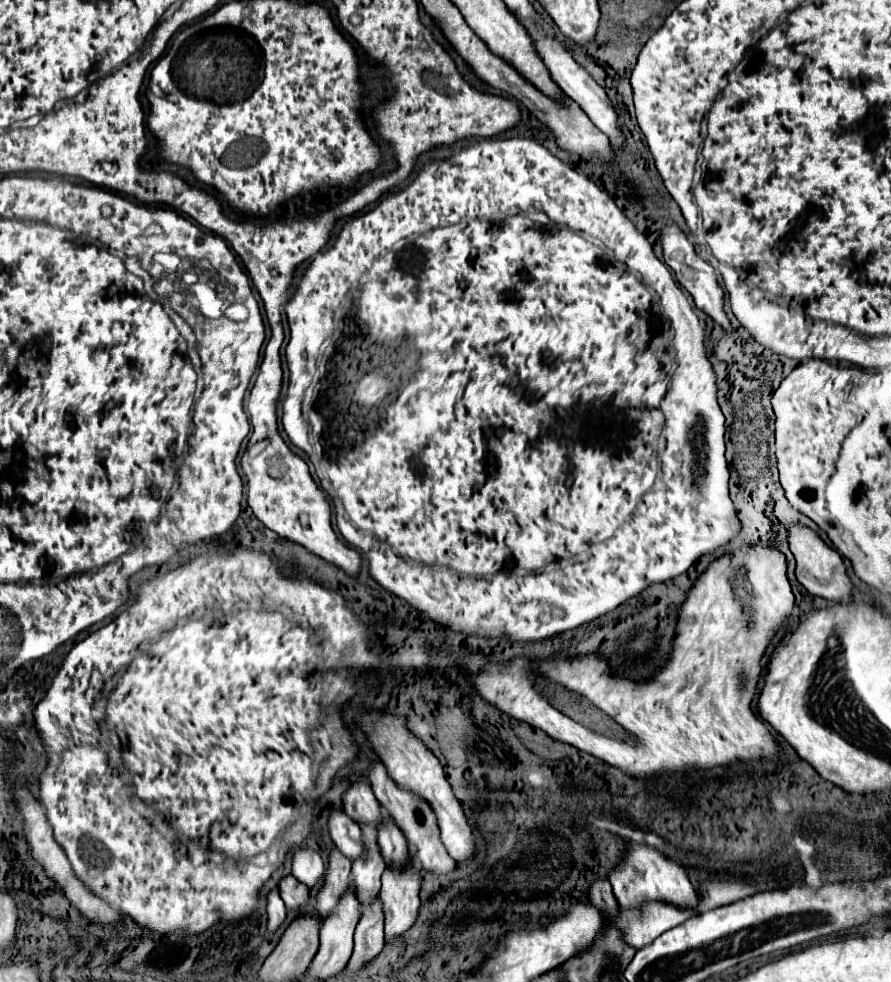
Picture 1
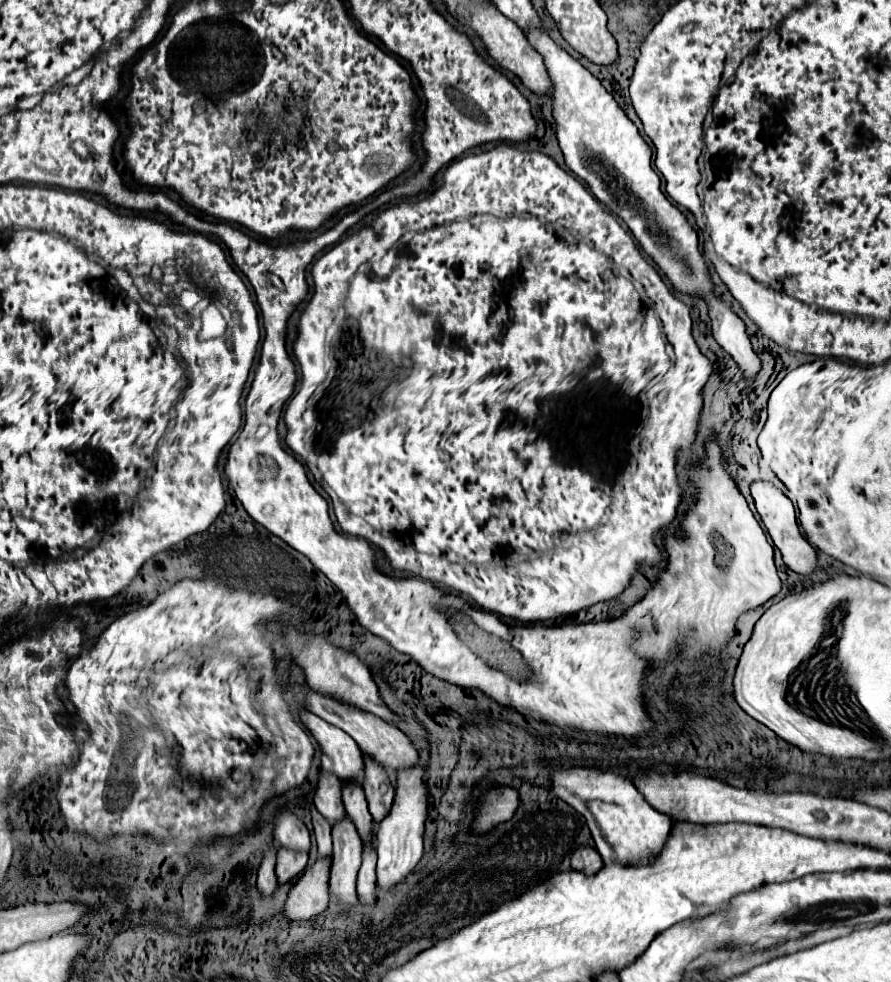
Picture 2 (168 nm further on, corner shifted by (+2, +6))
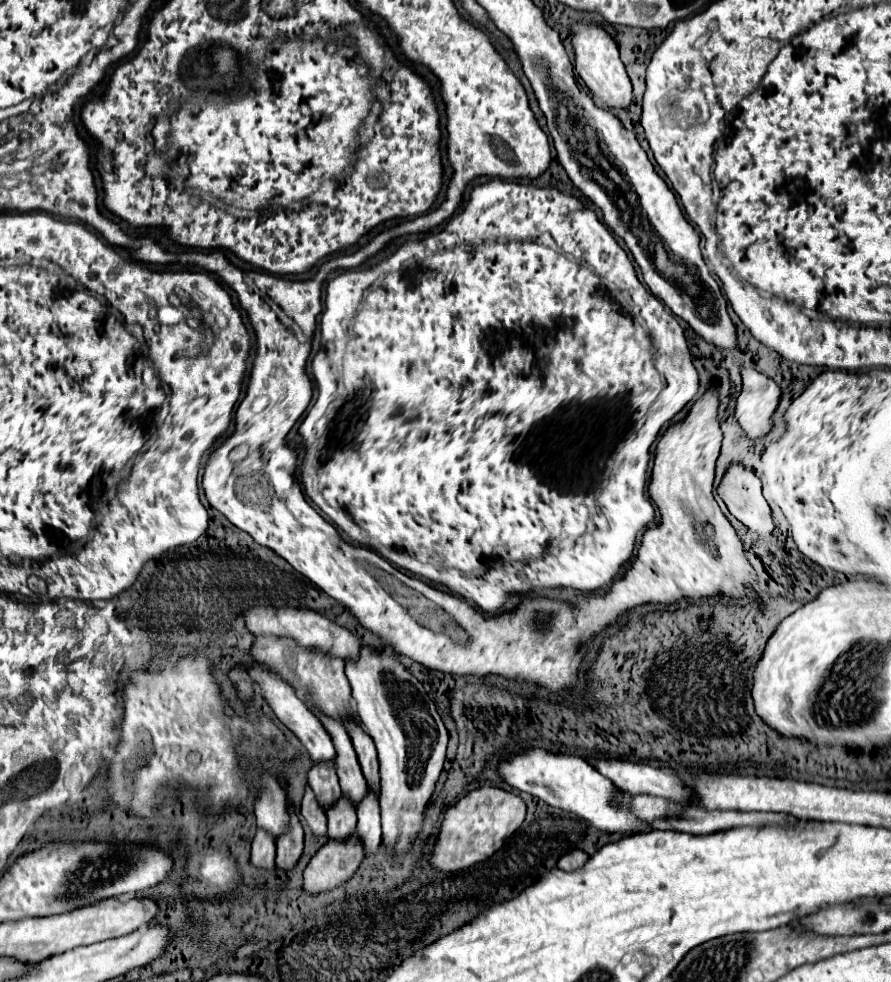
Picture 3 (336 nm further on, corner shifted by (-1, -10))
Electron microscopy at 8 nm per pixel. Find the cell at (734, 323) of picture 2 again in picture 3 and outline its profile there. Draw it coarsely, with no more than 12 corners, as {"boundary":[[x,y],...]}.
{"boundary":[[740,366],[736,418],[750,438],[772,428],[780,386]]}

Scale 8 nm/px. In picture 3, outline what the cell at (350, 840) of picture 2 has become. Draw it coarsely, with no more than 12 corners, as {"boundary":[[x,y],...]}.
{"boundary":[[340,798],[330,808],[328,838],[346,840],[356,832],[356,808]]}

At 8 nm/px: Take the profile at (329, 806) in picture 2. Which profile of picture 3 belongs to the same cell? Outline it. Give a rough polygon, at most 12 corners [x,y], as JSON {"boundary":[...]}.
{"boundary":[[314,764],[308,784],[324,812],[342,796],[334,764]]}

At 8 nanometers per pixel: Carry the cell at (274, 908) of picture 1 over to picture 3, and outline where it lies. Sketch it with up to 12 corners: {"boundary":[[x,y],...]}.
{"boundary":[[256,832],[252,864],[274,870],[276,842],[268,832]]}

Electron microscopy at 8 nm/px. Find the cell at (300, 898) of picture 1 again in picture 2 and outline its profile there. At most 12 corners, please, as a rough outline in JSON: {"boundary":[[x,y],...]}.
{"boundary":[[277,850],[279,884],[295,878],[307,866],[305,852]]}

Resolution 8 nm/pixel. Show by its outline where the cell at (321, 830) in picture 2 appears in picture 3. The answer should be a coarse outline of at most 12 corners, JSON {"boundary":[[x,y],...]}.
{"boundary":[[306,788],[302,816],[316,836],[326,836],[326,814]]}

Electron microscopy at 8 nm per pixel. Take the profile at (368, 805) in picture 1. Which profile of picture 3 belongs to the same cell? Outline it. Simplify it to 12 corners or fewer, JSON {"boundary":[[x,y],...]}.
{"boundary":[[254,666],[252,680],[314,762],[336,762],[330,734],[272,672]]}

